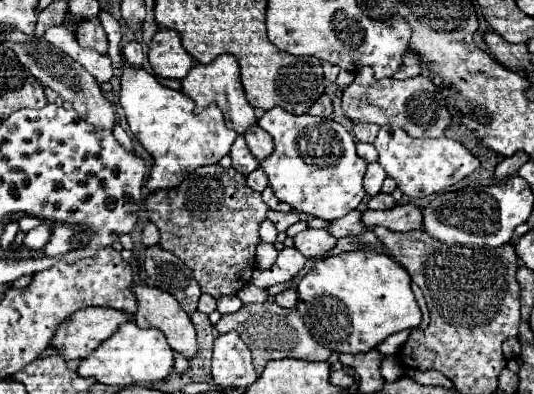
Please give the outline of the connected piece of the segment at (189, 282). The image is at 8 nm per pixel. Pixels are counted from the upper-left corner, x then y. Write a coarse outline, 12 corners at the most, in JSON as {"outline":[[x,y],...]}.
{"outline":[[158,244],[146,250],[144,270],[192,314],[200,298],[188,266]]}

